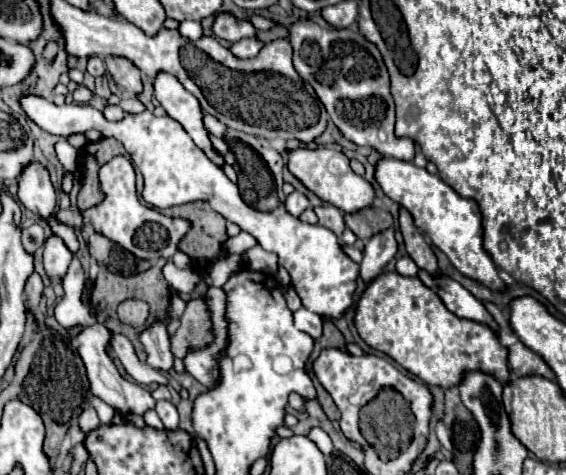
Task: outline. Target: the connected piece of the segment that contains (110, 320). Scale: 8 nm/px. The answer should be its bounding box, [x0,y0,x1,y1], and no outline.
[90,260,170,362]

